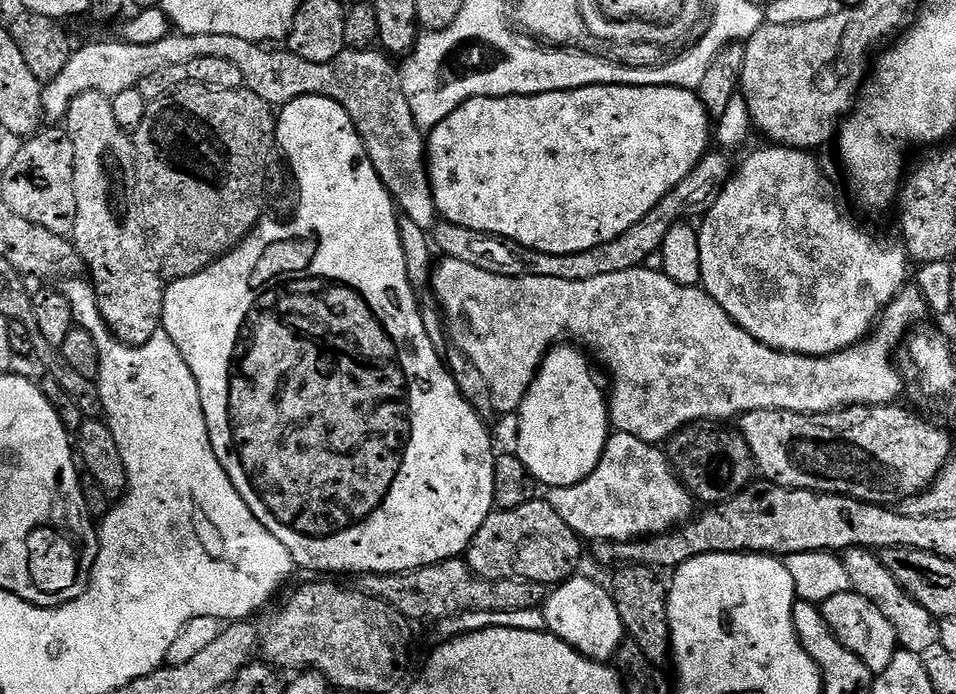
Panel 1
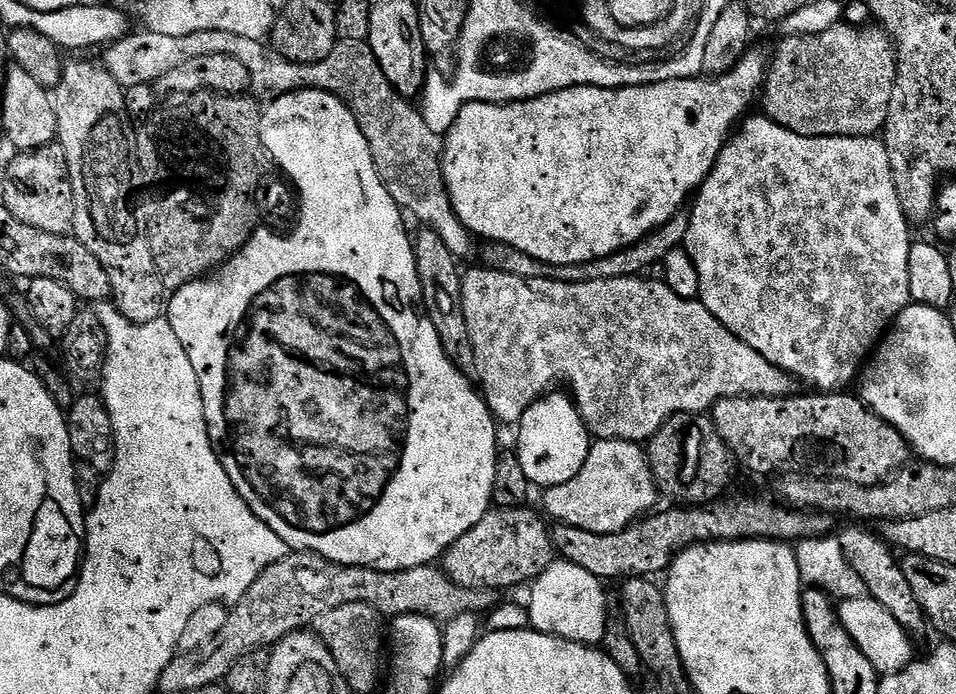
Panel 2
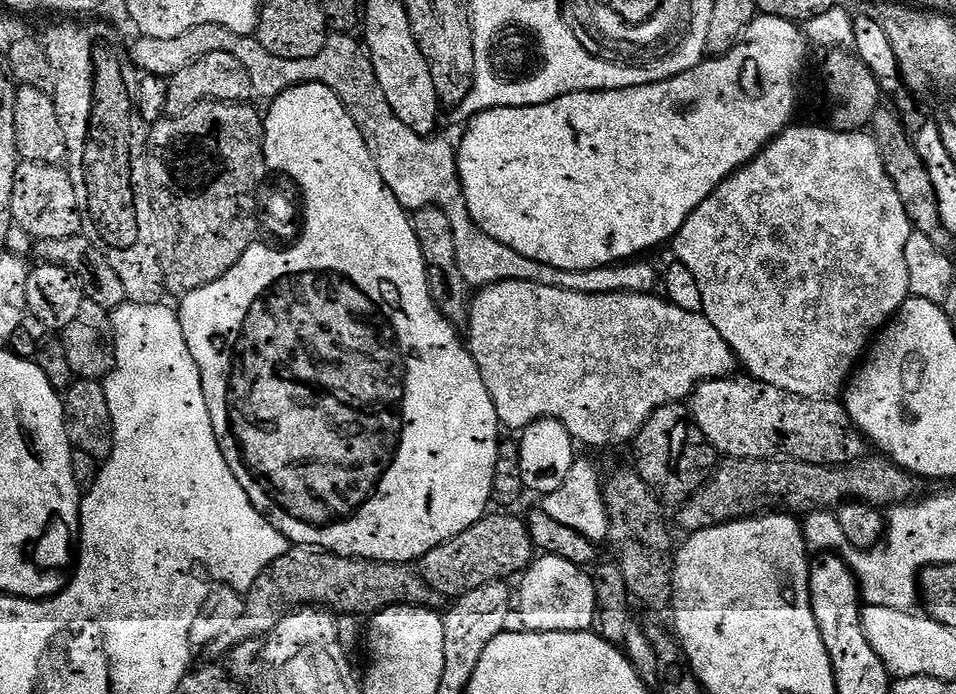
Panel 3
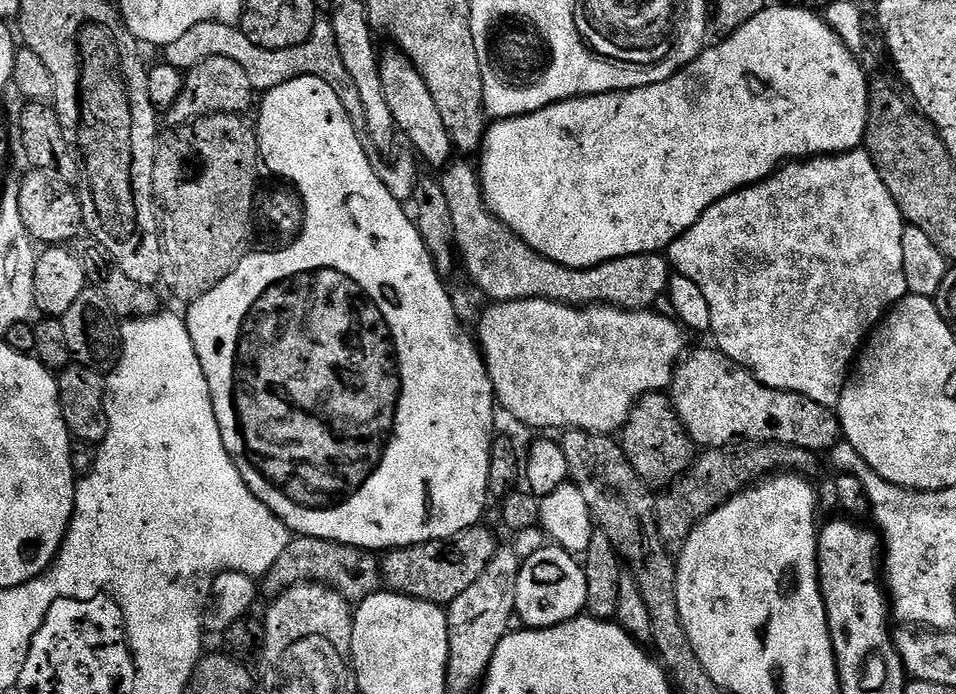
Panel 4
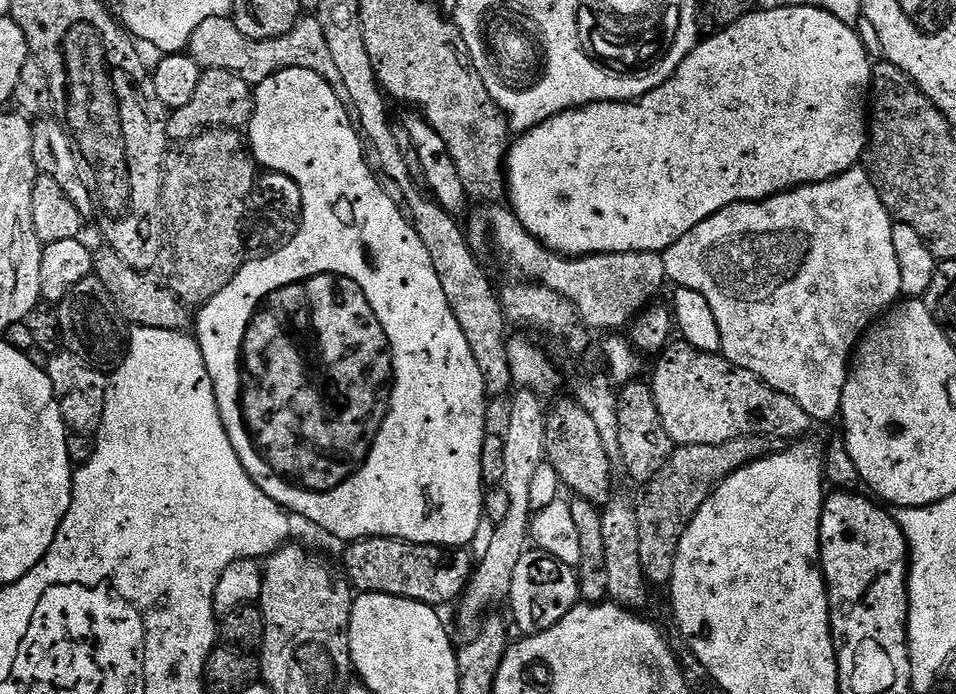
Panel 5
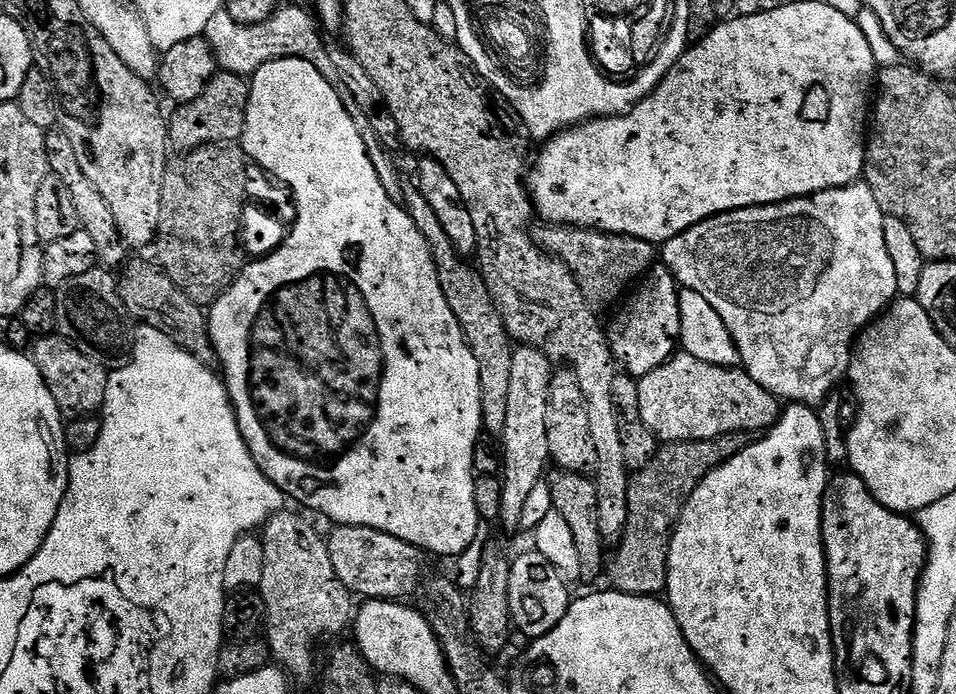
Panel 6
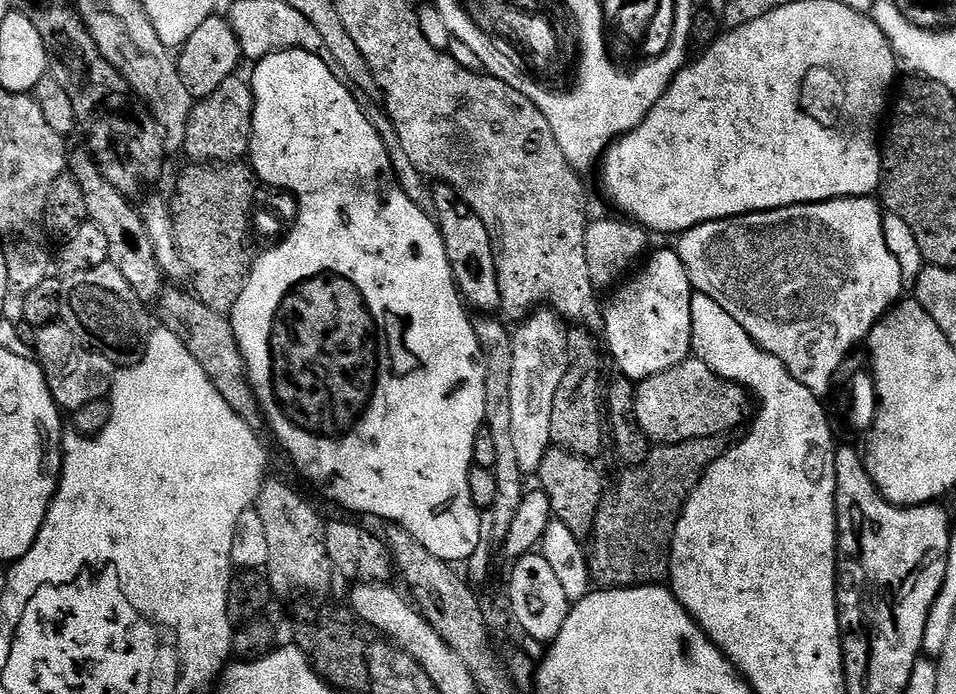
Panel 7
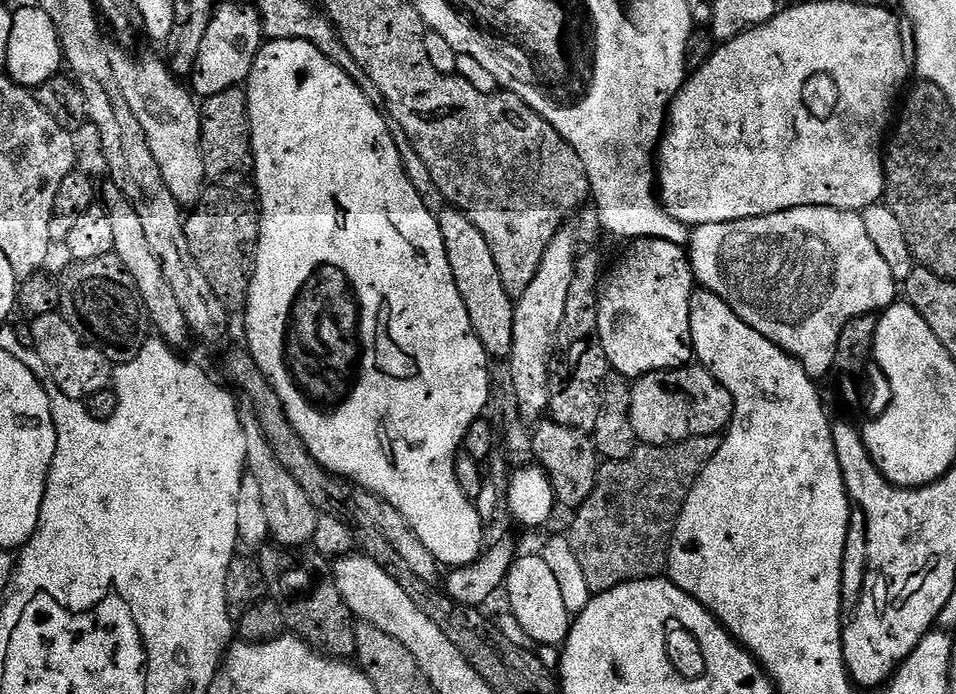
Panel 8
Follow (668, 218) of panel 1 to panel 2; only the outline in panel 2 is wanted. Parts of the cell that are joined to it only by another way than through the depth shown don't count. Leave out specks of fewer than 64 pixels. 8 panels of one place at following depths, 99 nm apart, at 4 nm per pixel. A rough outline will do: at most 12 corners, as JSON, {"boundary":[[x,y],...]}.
{"boundary":[[681,210],[636,244],[565,268],[509,244],[483,245],[483,263],[523,280],[626,278],[663,265],[683,245]]}

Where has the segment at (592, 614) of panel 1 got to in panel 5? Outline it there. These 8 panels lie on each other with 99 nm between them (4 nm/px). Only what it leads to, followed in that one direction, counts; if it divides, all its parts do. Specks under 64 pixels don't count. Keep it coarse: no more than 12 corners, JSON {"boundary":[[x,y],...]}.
{"boundary":[[529,550],[514,566],[512,616],[545,632],[580,600],[573,565]]}

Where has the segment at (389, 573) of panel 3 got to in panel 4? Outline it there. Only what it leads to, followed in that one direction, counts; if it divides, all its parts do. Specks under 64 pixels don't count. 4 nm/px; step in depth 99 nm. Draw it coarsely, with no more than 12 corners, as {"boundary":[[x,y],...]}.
{"boundary":[[322,538],[289,539],[262,577],[268,598],[325,584],[349,602],[382,588],[371,552]]}

